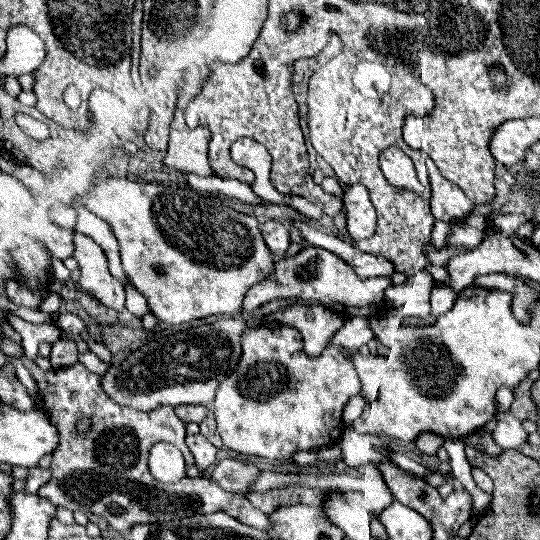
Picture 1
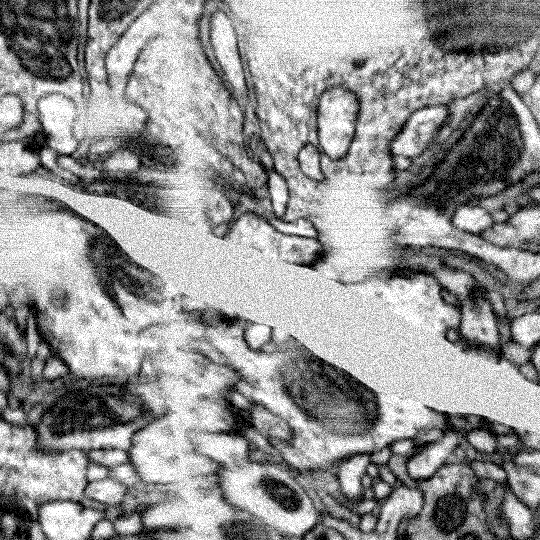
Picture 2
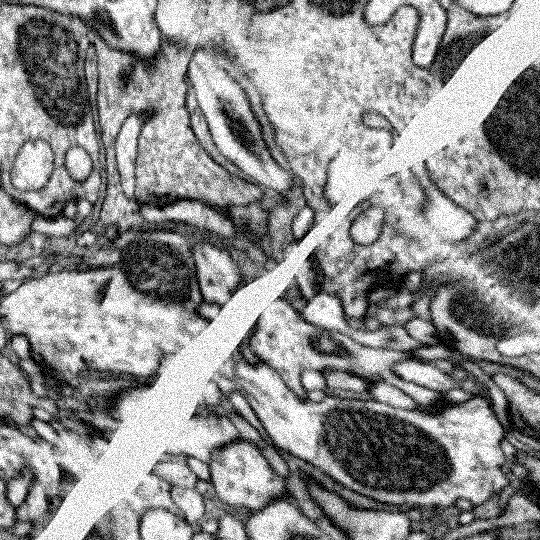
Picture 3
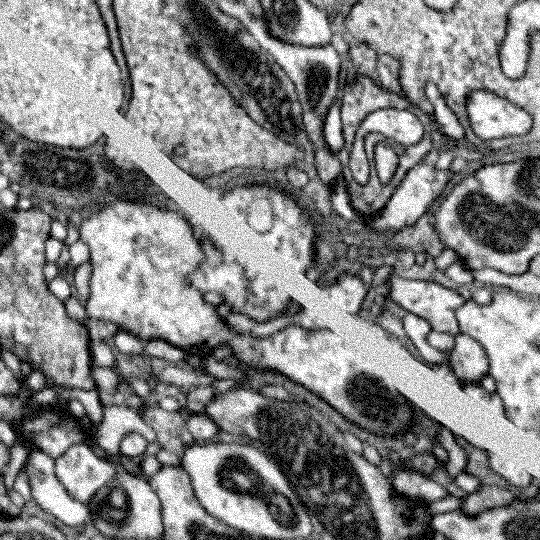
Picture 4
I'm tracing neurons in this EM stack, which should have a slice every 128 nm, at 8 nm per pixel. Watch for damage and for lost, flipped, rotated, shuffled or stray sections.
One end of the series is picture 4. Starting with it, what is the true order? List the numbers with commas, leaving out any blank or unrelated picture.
4, 3, 2, 1

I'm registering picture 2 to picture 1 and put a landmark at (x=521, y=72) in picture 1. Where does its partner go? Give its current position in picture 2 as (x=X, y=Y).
(x=445, y=53)

